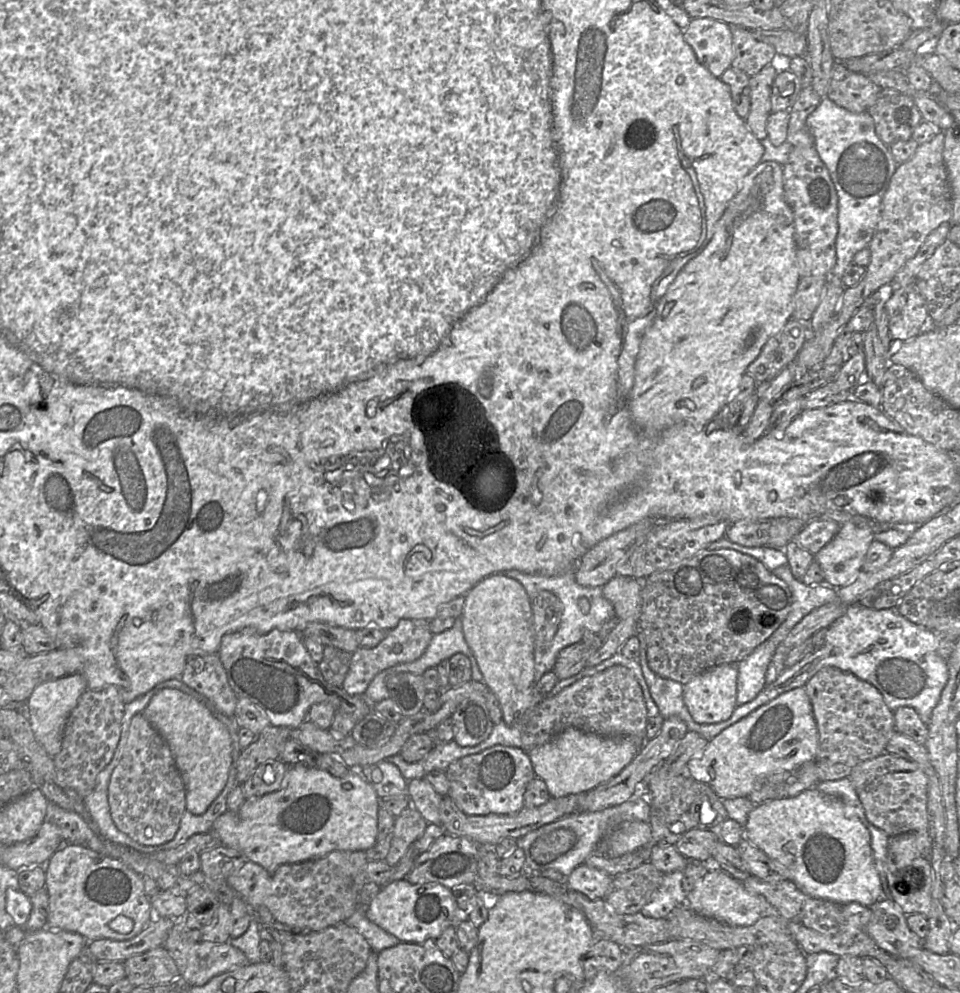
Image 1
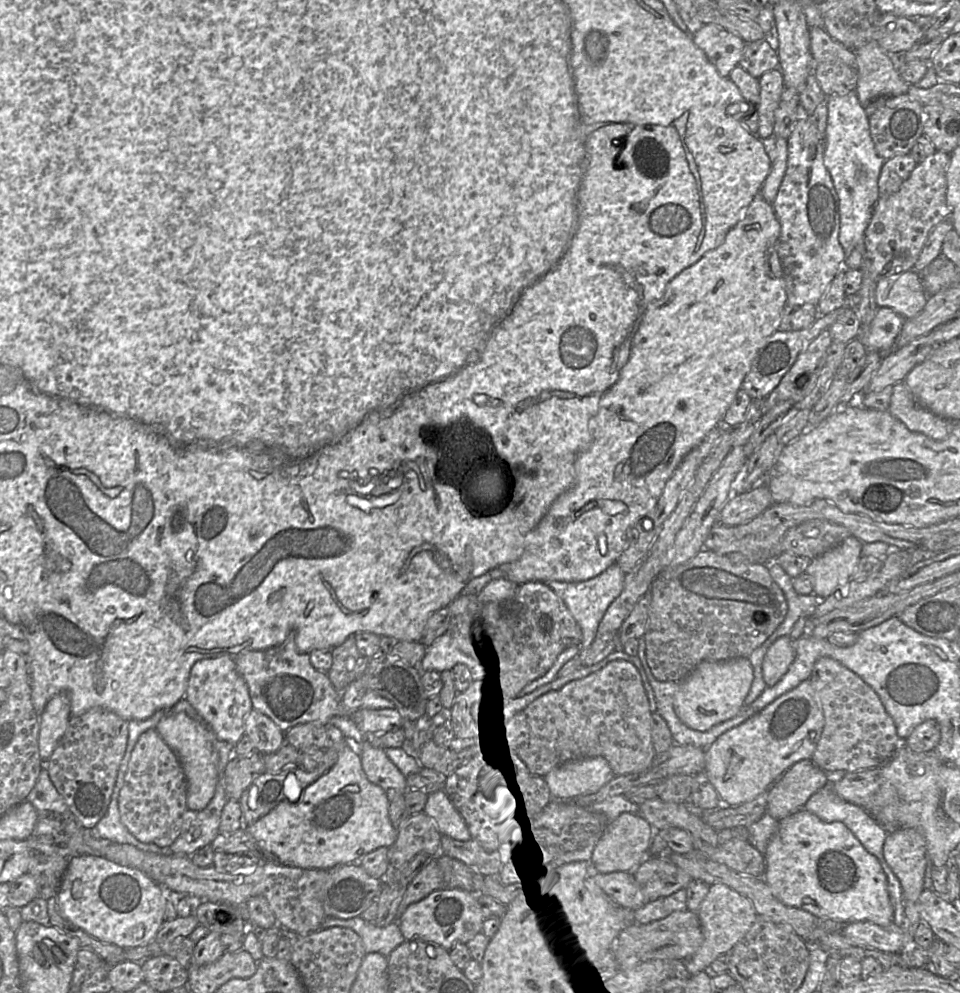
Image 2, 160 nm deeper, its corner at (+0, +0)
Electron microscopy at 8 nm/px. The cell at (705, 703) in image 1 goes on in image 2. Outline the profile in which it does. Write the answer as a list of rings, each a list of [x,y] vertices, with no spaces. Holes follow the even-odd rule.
[[[748,658],[727,661],[702,661],[681,682],[674,695],[674,709],[682,723],[691,729],[707,731],[736,716],[744,705],[753,681]]]

